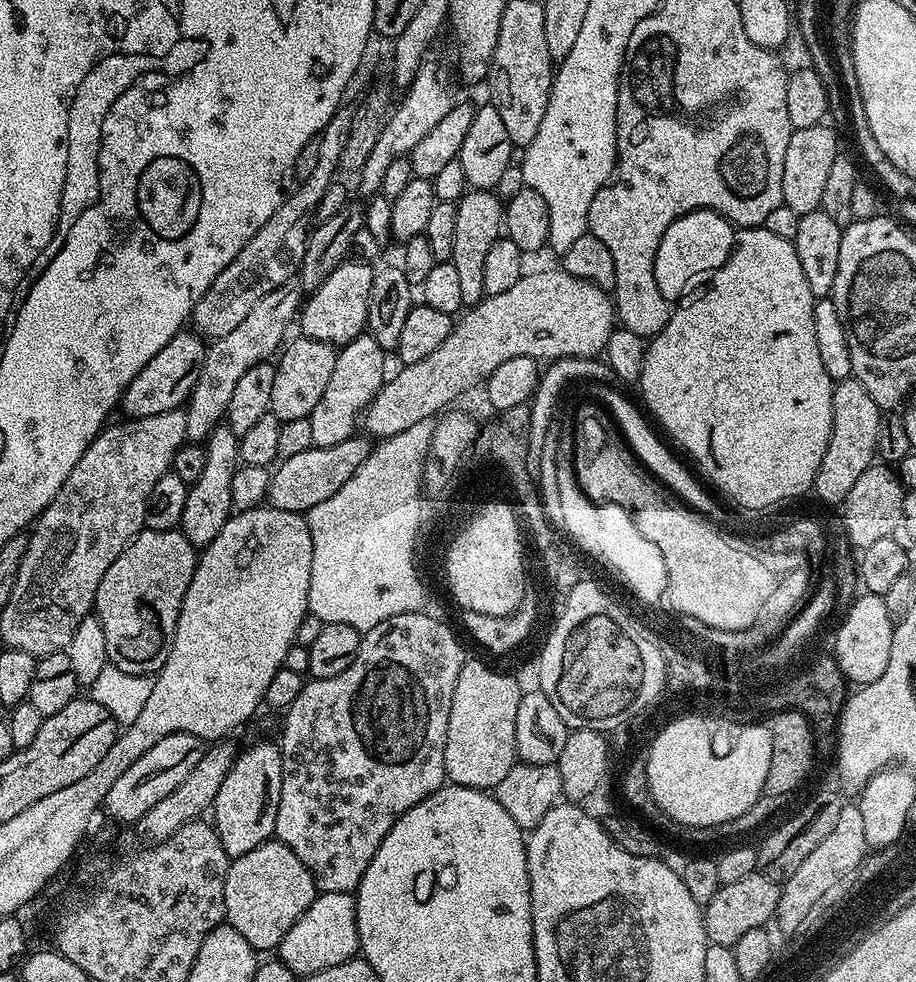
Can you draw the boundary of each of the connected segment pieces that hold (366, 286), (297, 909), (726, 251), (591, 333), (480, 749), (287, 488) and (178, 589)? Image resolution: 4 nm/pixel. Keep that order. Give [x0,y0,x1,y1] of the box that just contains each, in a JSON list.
[[298,259,374,346],[224,838,317,954],[654,209,735,301],[363,266,617,440],[444,659,522,790],[267,434,373,514],[94,528,198,676]]

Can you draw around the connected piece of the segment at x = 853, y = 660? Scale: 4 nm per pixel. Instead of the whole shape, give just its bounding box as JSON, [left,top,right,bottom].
[834,595,894,686]

